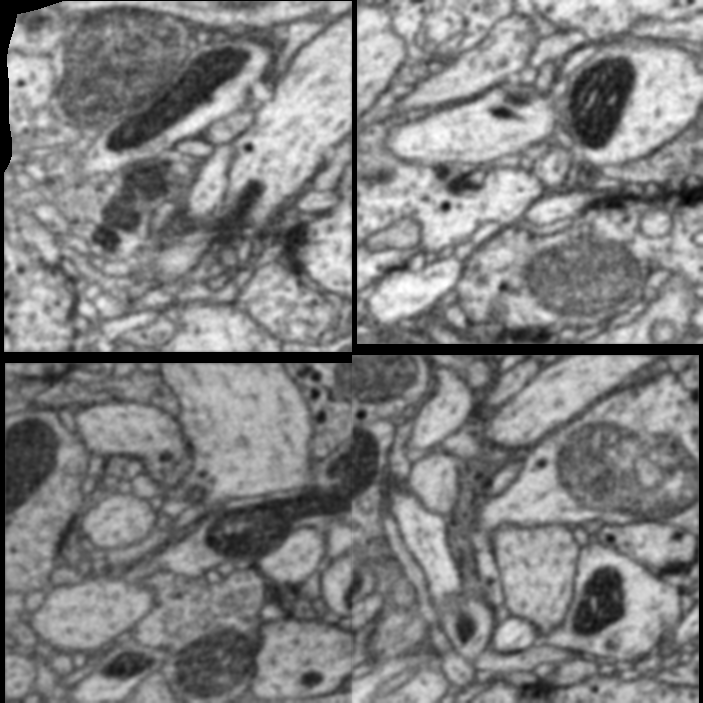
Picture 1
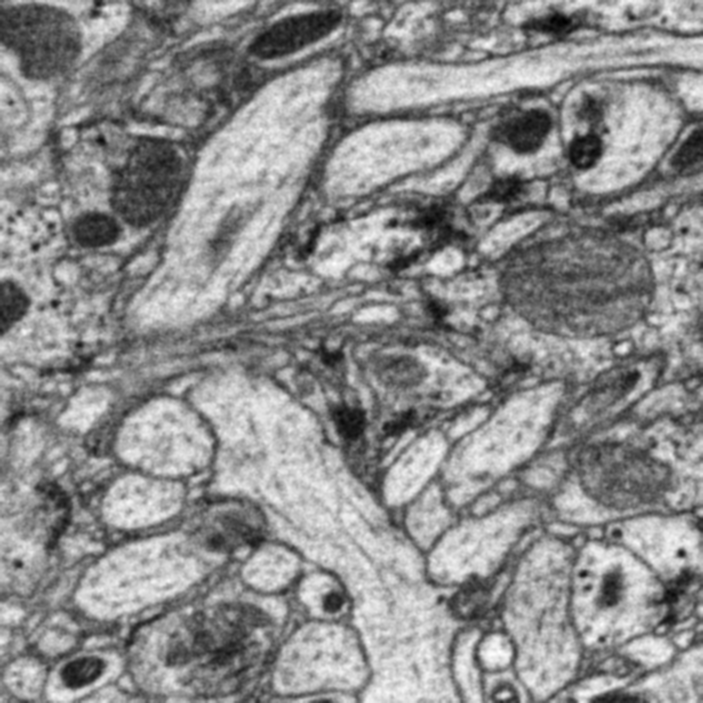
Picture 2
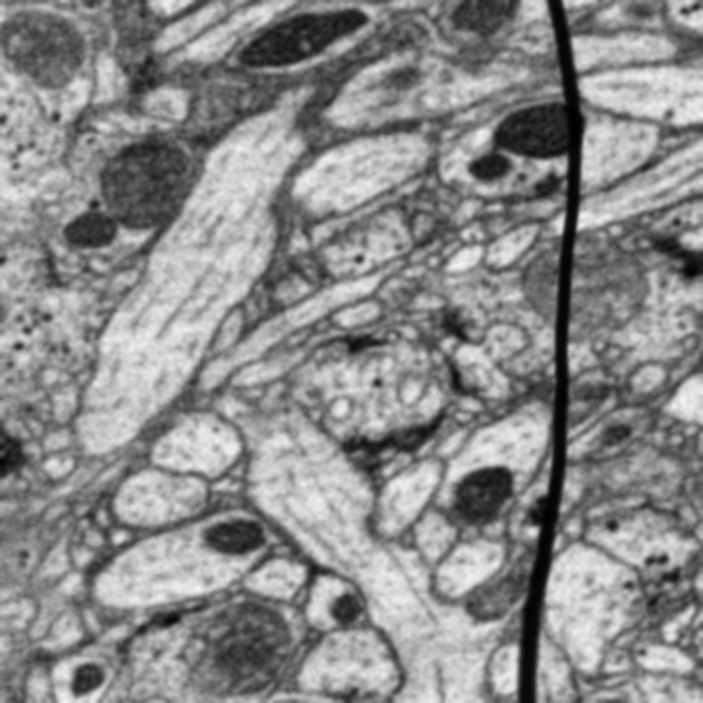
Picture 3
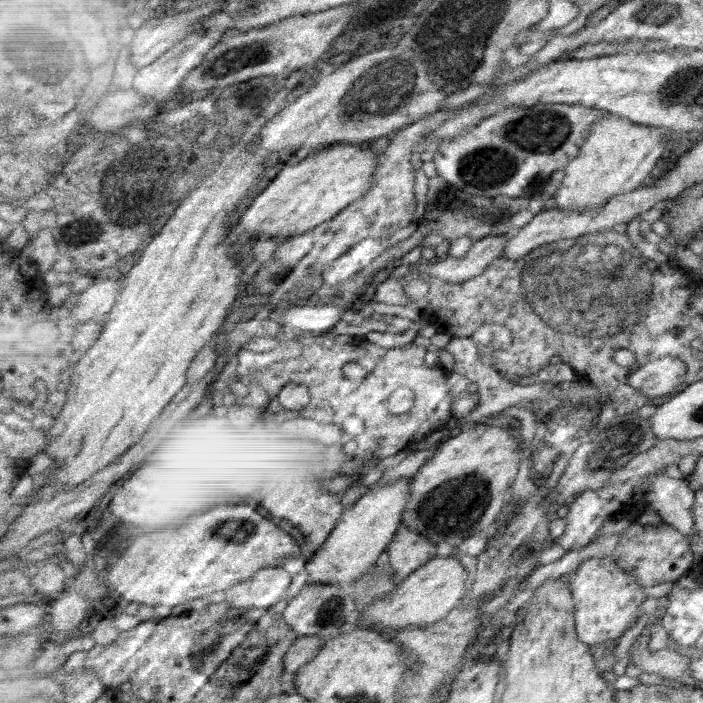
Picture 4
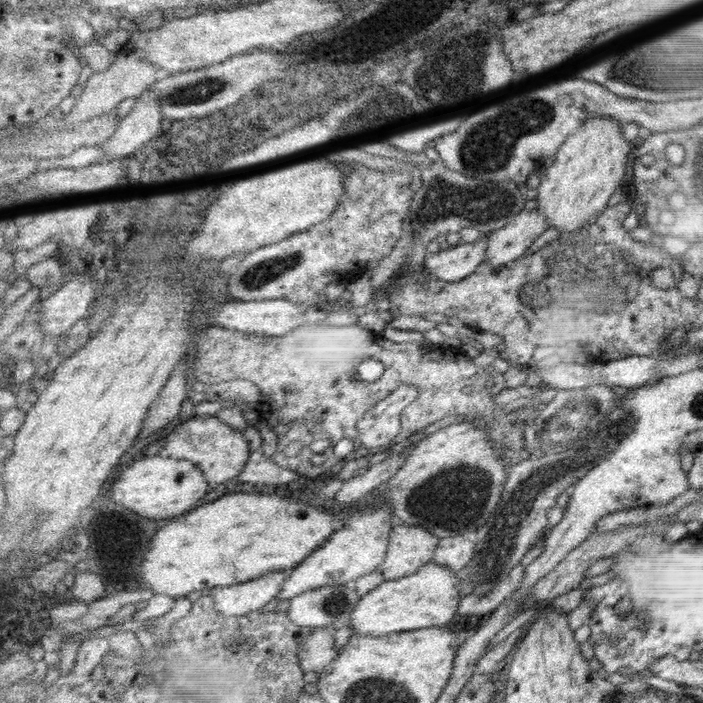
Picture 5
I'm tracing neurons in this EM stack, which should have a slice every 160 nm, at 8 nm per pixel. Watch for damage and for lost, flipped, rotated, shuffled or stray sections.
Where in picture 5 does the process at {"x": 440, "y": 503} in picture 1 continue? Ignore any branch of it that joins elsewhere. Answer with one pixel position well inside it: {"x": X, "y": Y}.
{"x": 411, "y": 547}

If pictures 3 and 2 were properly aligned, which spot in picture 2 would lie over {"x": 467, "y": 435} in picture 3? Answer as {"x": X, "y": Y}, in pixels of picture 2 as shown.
{"x": 456, "y": 435}

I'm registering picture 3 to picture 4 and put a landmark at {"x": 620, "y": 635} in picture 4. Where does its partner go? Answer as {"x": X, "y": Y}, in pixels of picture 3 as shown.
{"x": 603, "y": 635}

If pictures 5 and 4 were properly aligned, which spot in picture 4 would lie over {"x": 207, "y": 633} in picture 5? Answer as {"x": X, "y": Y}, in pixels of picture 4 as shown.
{"x": 206, "y": 640}

